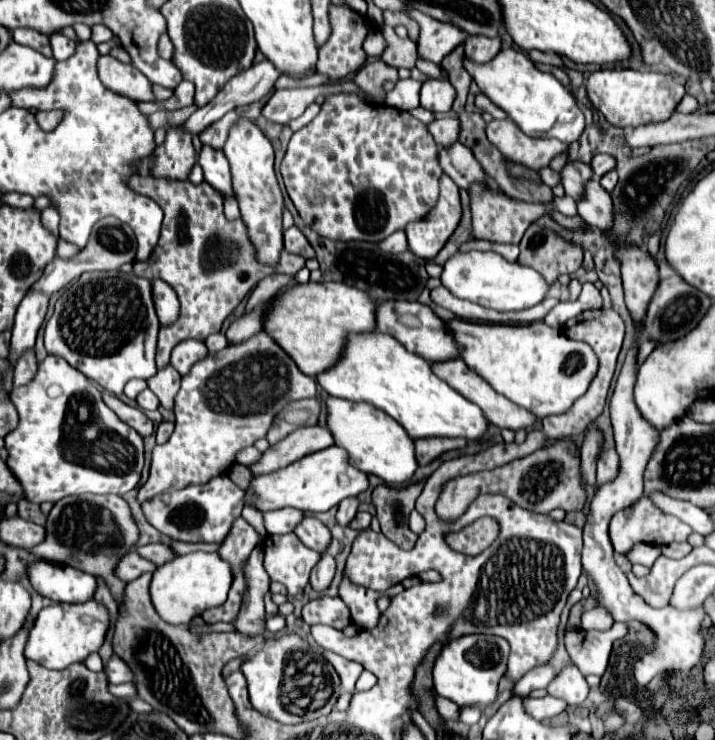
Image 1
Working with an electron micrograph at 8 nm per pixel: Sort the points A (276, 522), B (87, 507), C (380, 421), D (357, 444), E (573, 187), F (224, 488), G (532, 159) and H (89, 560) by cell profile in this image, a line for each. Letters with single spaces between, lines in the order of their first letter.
A
B H
C D
E
F
G

